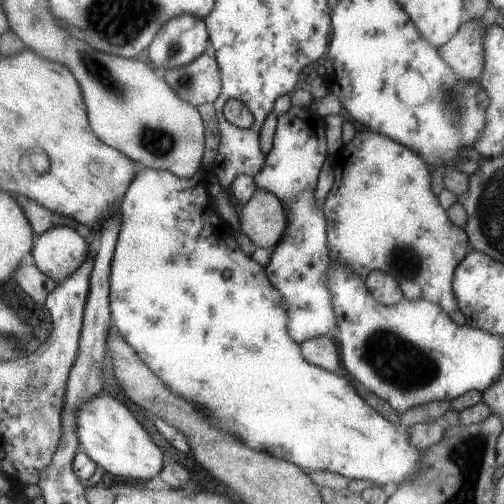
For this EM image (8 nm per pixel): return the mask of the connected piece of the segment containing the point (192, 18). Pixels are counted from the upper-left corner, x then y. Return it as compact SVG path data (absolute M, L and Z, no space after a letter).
M191 13L170 18L148 48L153 64L164 69L180 67L201 56L208 46L205 20Z

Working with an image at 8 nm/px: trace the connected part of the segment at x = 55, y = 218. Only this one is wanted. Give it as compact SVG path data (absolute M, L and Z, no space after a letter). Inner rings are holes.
M17 195L17 197L18 202L20 202L24 212L26 212L26 216L29 216L29 219L32 221L38 236L46 234L46 232L57 226L74 226L83 229L83 225L78 220L70 218L70 216L64 216L64 214L58 214L54 210L48 210L48 208L40 206L38 202L28 198L28 196Z

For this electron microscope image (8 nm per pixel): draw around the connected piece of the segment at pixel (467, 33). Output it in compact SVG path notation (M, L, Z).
M478 21L462 22L457 35L438 48L442 60L458 81L478 79L484 71L483 28Z

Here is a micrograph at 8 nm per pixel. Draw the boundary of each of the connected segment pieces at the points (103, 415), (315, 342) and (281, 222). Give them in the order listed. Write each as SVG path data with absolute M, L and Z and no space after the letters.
M96 394L93 400L83 405L79 417L79 436L81 444L86 449L86 453L98 464L101 465L108 473L115 477L130 478L130 480L151 480L160 473L164 466L164 456L162 450L154 444L150 434L142 428L142 424L134 418L134 414L116 398L106 396L106 394Z
M326 335L313 337L300 346L302 357L310 365L329 372L336 372L336 366L340 368L340 356L336 358L336 346L334 346L332 338L326 338Z
M259 187L252 198L242 204L238 218L242 234L246 234L257 249L275 247L288 226L288 214L280 198Z

